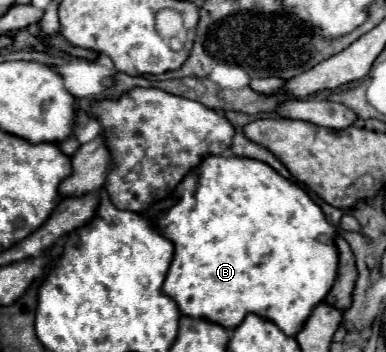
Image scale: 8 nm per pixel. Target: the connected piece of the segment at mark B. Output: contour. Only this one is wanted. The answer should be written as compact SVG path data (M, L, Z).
M208 156L204 160L204 164L200 164L200 170L192 172L192 176L188 176L188 180L184 180L184 184L180 184L180 188L176 188L174 198L178 198L178 202L160 214L156 224L158 224L158 230L162 232L162 236L166 236L176 248L174 260L170 264L170 270L168 270L162 290L178 304L180 312L190 318L202 318L202 320L206 318L214 324L220 324L226 330L238 328L248 314L256 314L256 316L262 316L262 318L274 322L286 336L296 336L300 332L300 328L304 326L304 320L308 320L308 316L312 314L312 308L316 308L316 304L320 304L326 298L326 294L332 290L336 276L338 276L338 248L336 248L338 230L334 224L330 224L326 220L320 206L314 200L310 200L310 196L300 186L282 178L268 164L264 164L260 160L252 160L252 158L238 158L238 156L232 156L232 158Z

